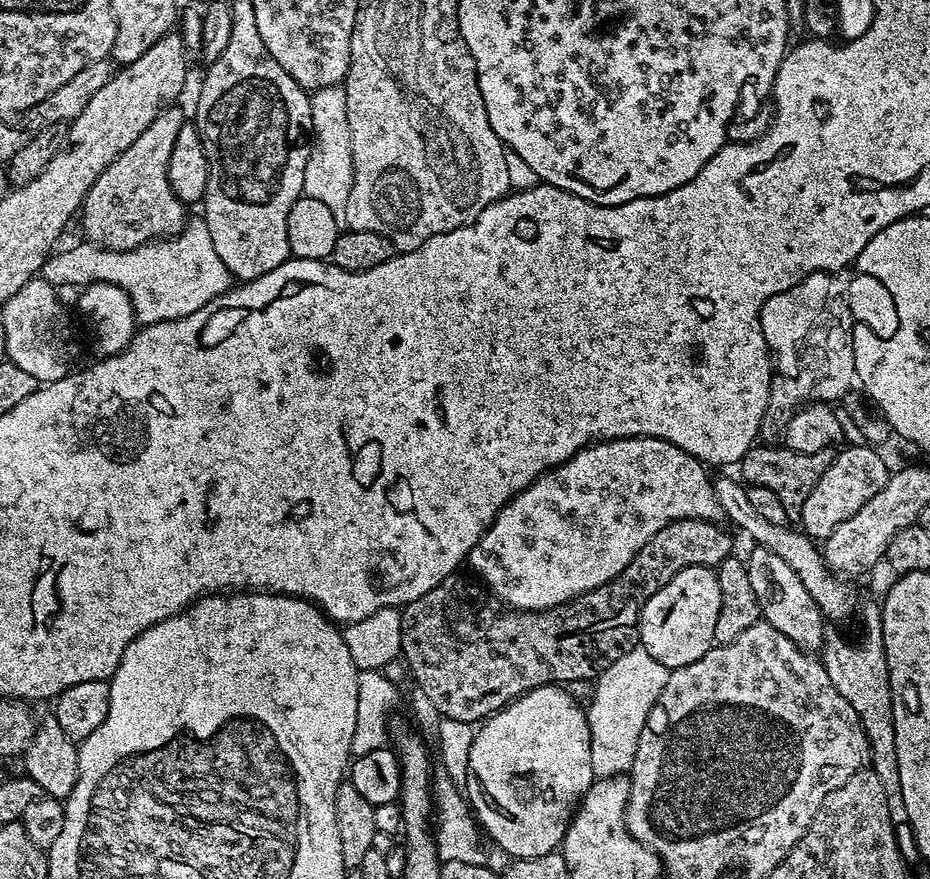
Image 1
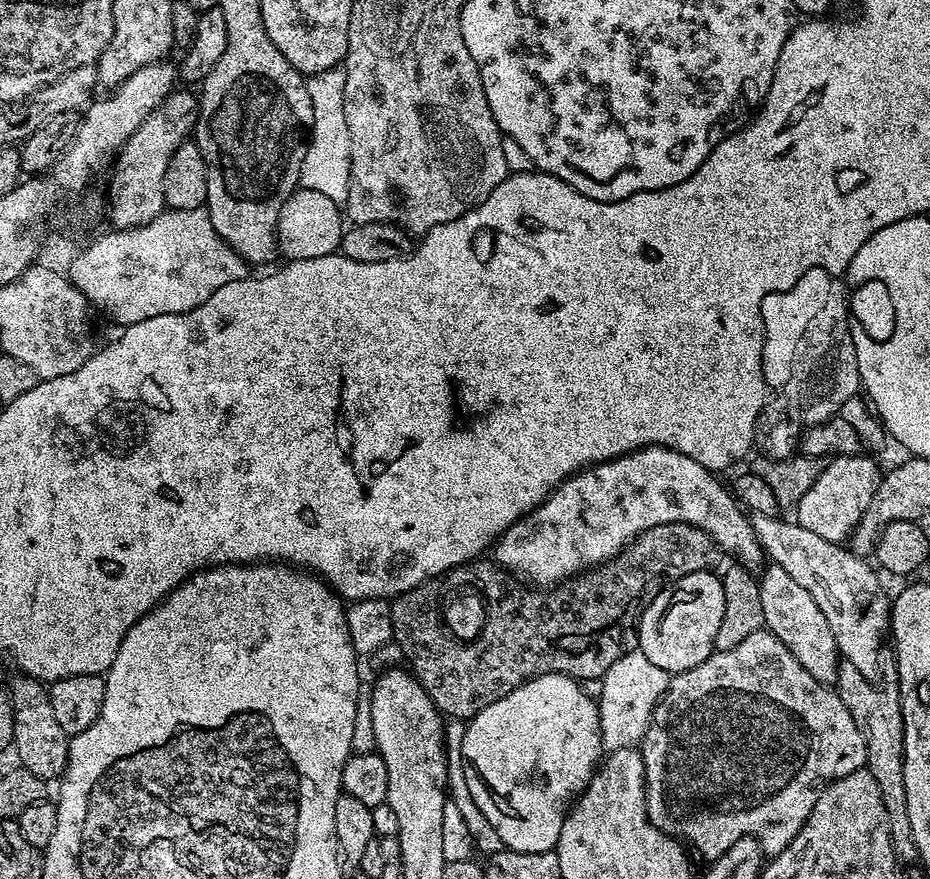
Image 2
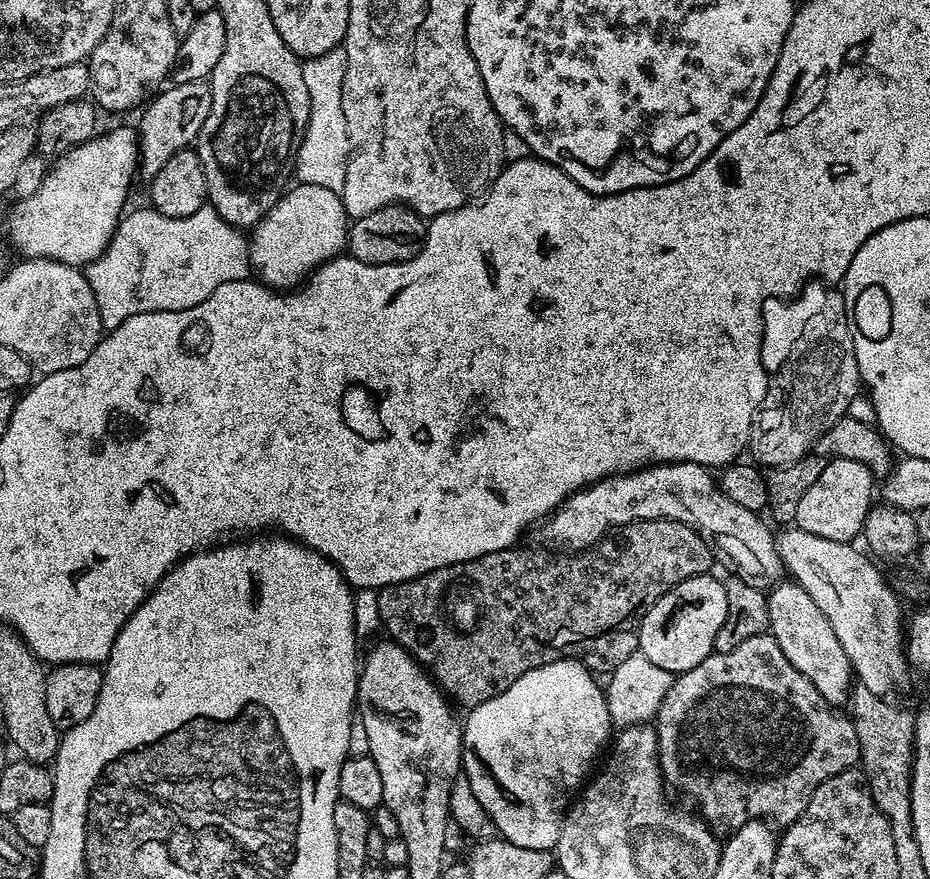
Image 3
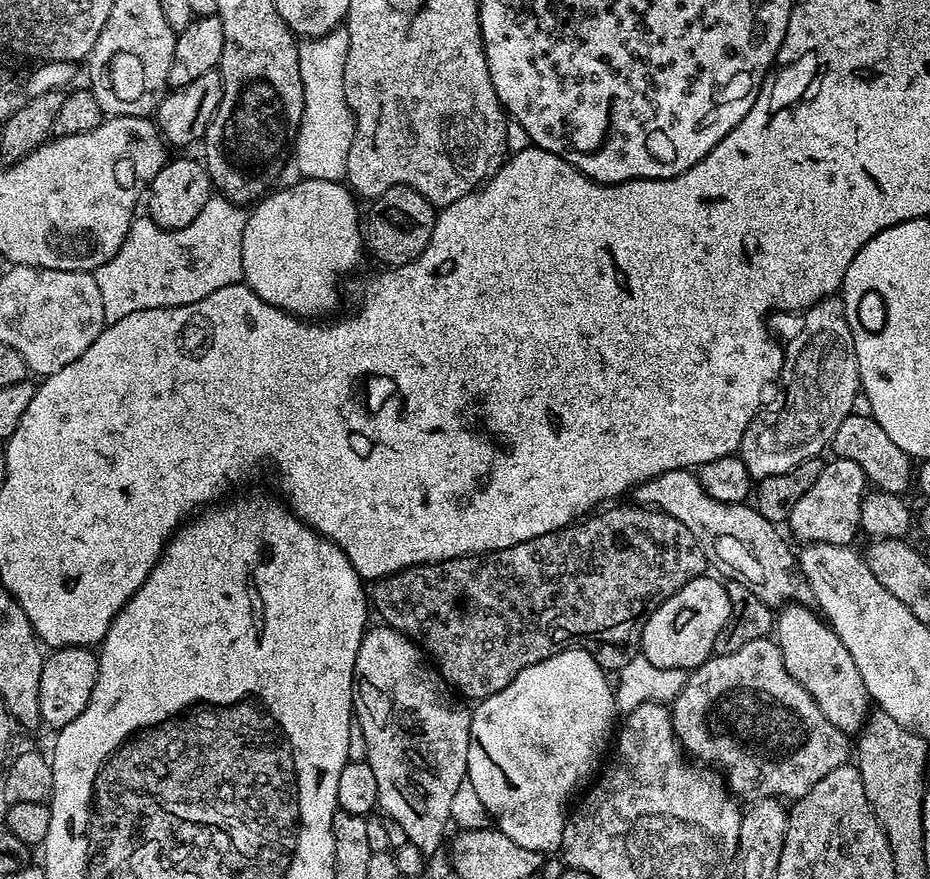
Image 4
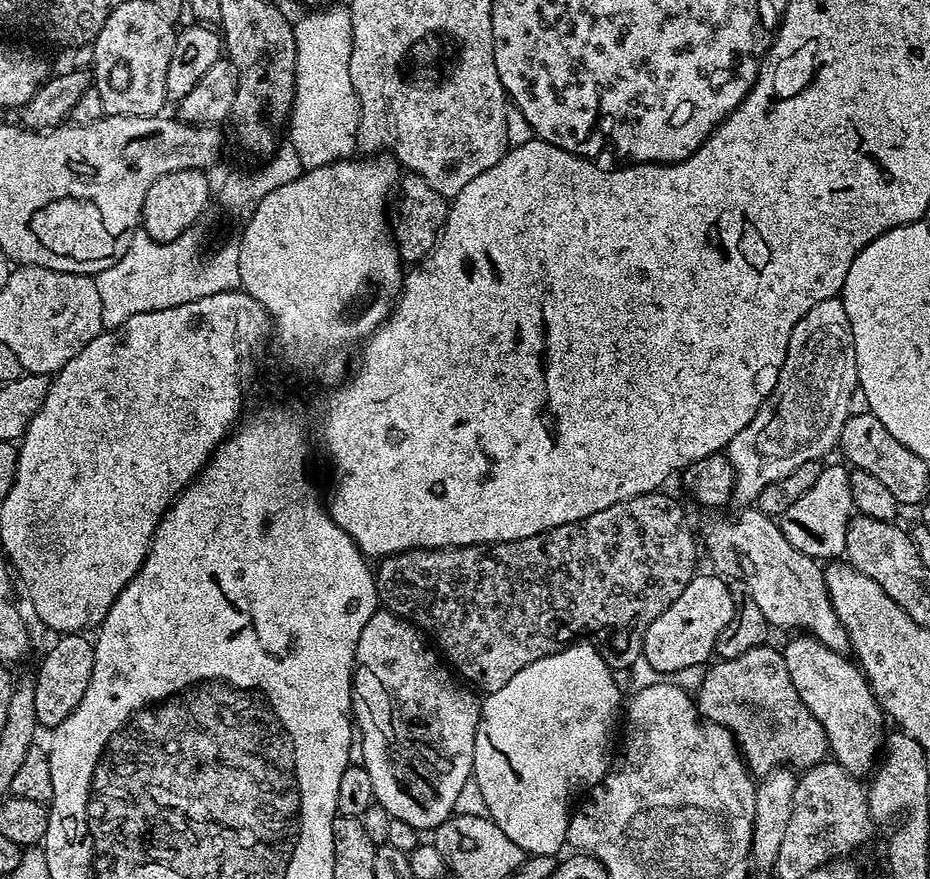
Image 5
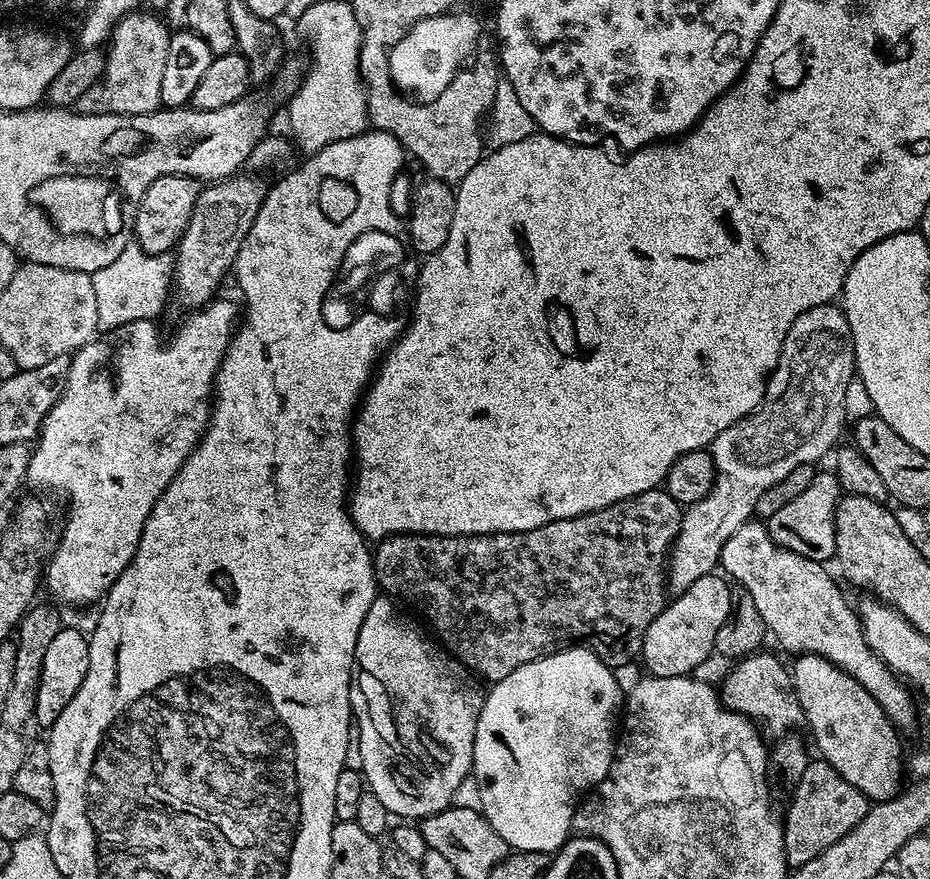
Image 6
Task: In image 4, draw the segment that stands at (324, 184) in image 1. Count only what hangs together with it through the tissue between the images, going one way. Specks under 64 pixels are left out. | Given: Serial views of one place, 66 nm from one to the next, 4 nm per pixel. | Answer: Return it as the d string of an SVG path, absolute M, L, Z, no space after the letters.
M341 26L325 36L299 41L298 70L302 74L304 109L294 141L294 162L305 180L340 180L354 142L356 119L346 102L344 71L348 53L348 29Z

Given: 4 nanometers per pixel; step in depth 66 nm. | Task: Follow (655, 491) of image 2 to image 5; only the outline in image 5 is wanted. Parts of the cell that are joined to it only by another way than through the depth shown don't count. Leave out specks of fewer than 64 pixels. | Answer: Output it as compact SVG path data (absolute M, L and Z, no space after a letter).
M759 510L741 512L744 513L733 520L716 520L704 528L702 544L708 547L708 556L716 567L713 569L729 581L741 580L748 587L747 595L758 602L758 610L766 614L766 622L773 629L796 628L792 630L812 636L830 650L847 653L850 645L846 626L842 626L830 602L824 568L802 550L794 550L773 517Z

